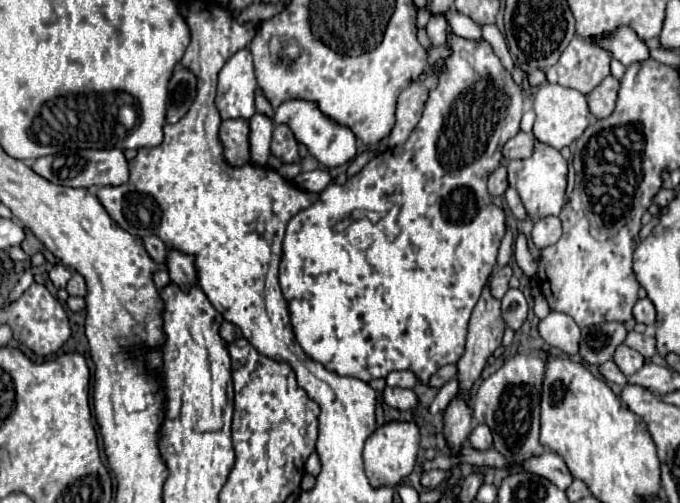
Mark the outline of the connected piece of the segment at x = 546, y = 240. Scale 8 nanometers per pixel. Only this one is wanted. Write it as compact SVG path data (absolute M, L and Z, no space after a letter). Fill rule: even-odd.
M547 217L547 219L537 221L531 233L531 239L537 249L557 243L559 237L561 237L561 221L557 217Z

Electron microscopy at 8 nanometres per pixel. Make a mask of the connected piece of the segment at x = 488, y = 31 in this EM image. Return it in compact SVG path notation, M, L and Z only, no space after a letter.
M493 23L481 25L481 31L483 31L483 39L491 43L491 47L493 47L493 49L495 49L495 53L497 53L497 57L499 57L499 59L503 61L503 65L513 73L515 83L517 83L517 85L521 85L521 83L519 83L519 79L523 79L523 71L519 71L519 69L513 65L513 59L511 59L511 55L509 55L509 49L507 49L505 39L503 39L501 31L497 29L497 25L493 25Z

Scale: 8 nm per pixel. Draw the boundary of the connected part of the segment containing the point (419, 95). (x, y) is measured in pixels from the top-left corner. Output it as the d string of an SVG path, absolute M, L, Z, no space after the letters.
M435 73L421 77L399 93L395 125L387 137L389 147L403 145L409 139L415 123L419 123L419 115L423 113L423 99L427 99L427 91L431 91L431 87L435 87Z

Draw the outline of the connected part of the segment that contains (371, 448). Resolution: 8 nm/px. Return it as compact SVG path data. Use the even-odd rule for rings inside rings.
M389 421L377 427L365 441L365 449L363 449L363 461L365 461L369 483L373 487L399 485L413 471L417 461L417 449L419 449L419 427L415 423Z

